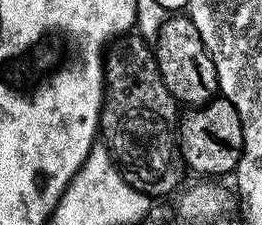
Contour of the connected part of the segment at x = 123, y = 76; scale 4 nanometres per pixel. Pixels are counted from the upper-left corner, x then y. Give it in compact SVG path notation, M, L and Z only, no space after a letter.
M124 36L115 47L105 57L105 100L103 114L99 116L102 144L137 191L152 199L174 194L180 188L180 102L165 87L155 50L143 37Z

